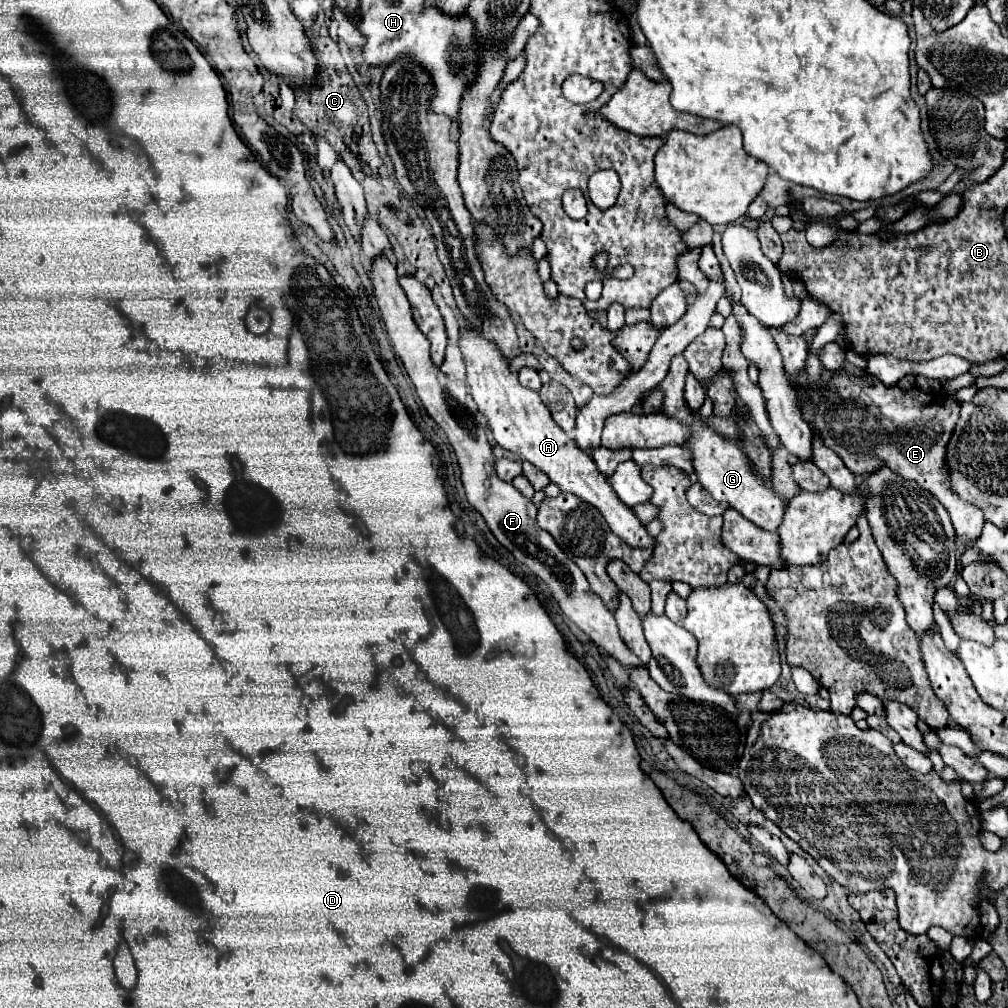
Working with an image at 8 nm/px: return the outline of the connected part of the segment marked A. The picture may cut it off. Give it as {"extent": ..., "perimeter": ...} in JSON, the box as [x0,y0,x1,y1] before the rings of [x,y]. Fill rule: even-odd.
{"extent":[458,324,654,548],"perimeter":[[[466,324],[460,330],[458,342],[460,342],[460,352],[464,358],[466,370],[468,370],[466,384],[470,388],[470,394],[472,394],[478,410],[488,420],[488,426],[494,432],[494,440],[504,450],[510,450],[510,452],[522,456],[524,460],[528,460],[530,464],[540,468],[544,474],[548,474],[548,478],[554,484],[558,484],[558,488],[562,492],[570,492],[570,494],[582,498],[584,502],[592,504],[594,508],[598,508],[602,512],[602,516],[606,518],[610,530],[614,534],[618,534],[624,542],[628,542],[630,546],[638,546],[638,548],[652,548],[654,538],[640,524],[640,520],[636,518],[632,508],[624,506],[620,502],[620,498],[616,498],[612,486],[598,472],[592,458],[584,450],[578,450],[578,446],[574,446],[572,438],[560,426],[556,426],[550,410],[540,400],[540,396],[534,390],[524,388],[518,382],[518,374],[510,370],[510,364],[506,362],[504,354],[498,350],[498,346],[494,346],[494,342],[490,342],[486,338],[482,338],[482,332],[470,324]]]}

